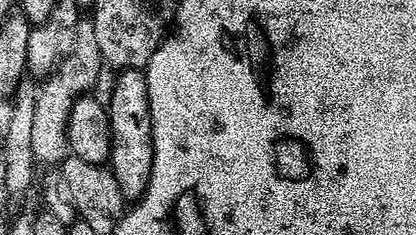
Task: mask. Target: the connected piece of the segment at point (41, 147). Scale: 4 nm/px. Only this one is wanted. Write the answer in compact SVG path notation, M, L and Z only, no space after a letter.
M81 21L76 27L76 38L71 42L70 53L60 63L59 67L39 84L40 92L34 96L34 113L32 114L32 124L30 125L30 149L32 150L33 160L37 164L52 163L48 165L59 165L68 158L68 118L72 113L72 106L76 100L83 95L89 94L98 79L101 66L105 64L102 53L98 49L98 37L94 33L91 22Z

